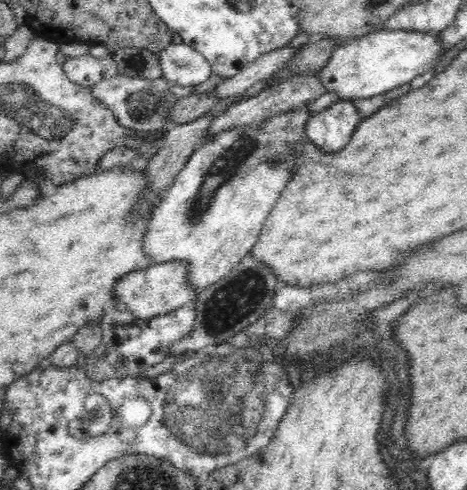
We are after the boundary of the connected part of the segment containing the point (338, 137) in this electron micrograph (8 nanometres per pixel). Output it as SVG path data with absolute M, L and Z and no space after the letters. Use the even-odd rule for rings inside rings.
M340 100L311 115L304 131L319 150L340 150L348 144L362 119L352 101Z

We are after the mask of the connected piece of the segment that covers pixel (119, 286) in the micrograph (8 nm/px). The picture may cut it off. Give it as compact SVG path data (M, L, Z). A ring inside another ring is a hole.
M186 261L151 264L119 278L113 286L113 293L115 298L126 306L126 310L130 310L136 318L147 320L194 304L198 294L195 288L189 285L188 271L189 264Z

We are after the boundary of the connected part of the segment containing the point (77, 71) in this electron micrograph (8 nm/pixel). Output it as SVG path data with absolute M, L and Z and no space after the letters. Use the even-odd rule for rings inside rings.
M89 54L81 57L67 58L62 65L66 76L82 86L94 86L104 80L114 78L117 72L117 64L112 54L104 58L96 58Z

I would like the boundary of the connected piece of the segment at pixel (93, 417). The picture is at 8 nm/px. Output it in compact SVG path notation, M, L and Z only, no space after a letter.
M93 393L85 398L84 415L68 424L68 432L76 440L88 440L104 434L113 420L107 398Z

